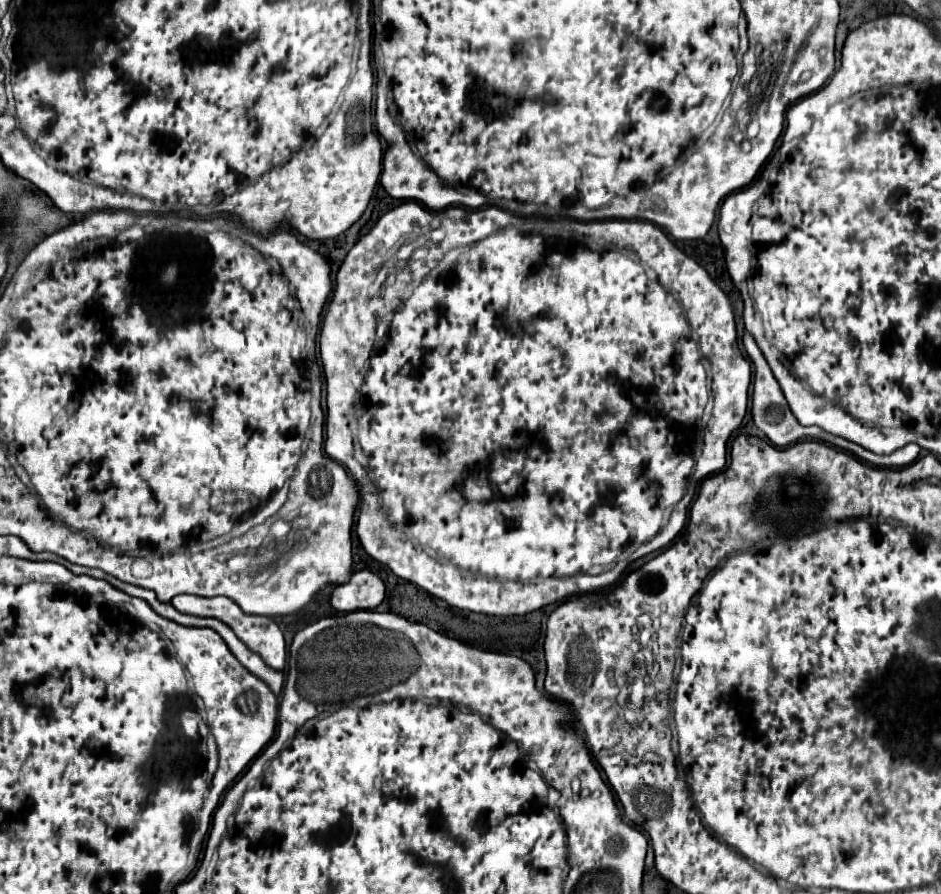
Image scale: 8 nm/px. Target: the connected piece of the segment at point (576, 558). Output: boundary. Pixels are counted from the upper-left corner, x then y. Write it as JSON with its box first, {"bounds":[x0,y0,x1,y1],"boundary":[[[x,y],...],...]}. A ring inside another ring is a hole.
{"bounds":[319,200,751,615],"boundary":[[[407,200],[407,201],[405,201],[405,202],[403,202],[403,203],[402,203],[402,204],[401,204],[401,205],[399,205],[399,206],[398,206],[398,207],[396,207],[396,208],[394,208],[394,209],[392,209],[392,210],[390,210],[390,211],[389,211],[389,212],[387,212],[387,213],[386,213],[386,214],[384,214],[384,215],[383,215],[383,216],[381,216],[381,218],[380,218],[380,219],[379,219],[379,220],[378,220],[378,222],[377,222],[377,223],[376,223],[376,225],[375,225],[375,226],[374,226],[374,227],[373,227],[373,228],[372,228],[372,229],[371,229],[371,231],[369,231],[369,233],[367,233],[367,234],[366,234],[366,235],[363,235],[363,236],[362,236],[362,237],[361,237],[361,238],[360,238],[360,239],[359,239],[359,241],[357,241],[357,243],[356,243],[356,244],[355,244],[355,245],[354,245],[354,246],[353,246],[353,248],[352,248],[352,249],[351,249],[351,250],[350,250],[350,251],[349,251],[349,253],[347,253],[347,257],[345,257],[345,261],[343,261],[343,265],[341,265],[341,267],[339,267],[339,273],[337,273],[337,285],[335,285],[335,291],[333,291],[333,299],[331,299],[331,303],[329,303],[329,309],[327,309],[327,313],[325,313],[325,319],[323,319],[323,327],[321,327],[321,337],[319,337],[319,351],[321,351],[321,363],[323,363],[323,375],[325,375],[325,383],[327,383],[327,439],[325,439],[325,453],[327,453],[327,455],[329,455],[329,457],[331,457],[331,459],[335,459],[335,461],[337,461],[337,463],[341,463],[341,465],[343,465],[343,467],[347,467],[347,471],[349,471],[349,473],[351,473],[351,477],[353,477],[353,479],[355,479],[355,481],[357,481],[357,485],[359,485],[359,495],[361,495],[361,503],[359,503],[359,521],[357,521],[357,535],[359,535],[359,541],[361,541],[361,545],[363,545],[363,549],[365,549],[365,551],[367,551],[367,553],[369,553],[369,555],[371,555],[371,557],[373,557],[373,559],[375,559],[375,561],[379,561],[379,563],[383,563],[383,565],[387,565],[387,567],[389,567],[389,569],[391,569],[391,571],[393,571],[393,573],[395,573],[395,575],[397,575],[397,577],[401,577],[401,579],[405,579],[405,581],[409,581],[409,583],[415,583],[415,585],[419,585],[419,587],[421,587],[421,589],[425,589],[425,591],[427,591],[427,593],[431,593],[431,595],[435,595],[435,597],[439,597],[439,599],[443,599],[443,601],[447,601],[447,603],[449,603],[449,605],[451,605],[451,607],[457,607],[457,609],[465,609],[465,611],[475,611],[475,613],[485,613],[485,615],[525,615],[525,613],[531,613],[531,611],[537,611],[537,609],[541,609],[541,607],[545,607],[545,605],[549,605],[549,603],[555,603],[555,601],[565,601],[565,599],[569,599],[569,597],[573,597],[573,595],[581,595],[581,593],[589,593],[589,591],[595,591],[595,589],[605,589],[605,587],[612,587],[612,586],[614,586],[614,585],[615,585],[615,584],[617,584],[617,582],[619,582],[619,581],[620,581],[620,580],[621,580],[621,579],[622,579],[622,577],[623,577],[623,576],[624,576],[624,573],[625,573],[625,567],[627,567],[627,565],[629,565],[629,563],[631,563],[631,561],[635,561],[635,559],[639,559],[639,558],[641,558],[641,557],[643,557],[643,556],[646,556],[646,555],[648,555],[648,554],[649,554],[649,553],[651,553],[651,551],[657,551],[657,550],[659,550],[659,549],[664,549],[664,548],[666,548],[666,547],[667,547],[667,546],[669,546],[669,545],[670,545],[670,544],[671,544],[671,543],[672,543],[672,541],[674,541],[674,540],[675,540],[675,539],[676,539],[676,537],[677,537],[677,536],[678,536],[678,535],[679,535],[679,534],[680,534],[680,532],[681,532],[681,527],[683,527],[683,523],[685,523],[685,509],[687,509],[687,505],[689,505],[689,503],[679,503],[679,507],[675,507],[675,511],[671,511],[671,509],[673,509],[673,505],[677,505],[677,501],[680,501],[680,500],[681,500],[681,499],[682,499],[682,498],[683,498],[683,497],[684,497],[684,495],[685,495],[685,494],[686,494],[686,493],[688,493],[688,492],[689,492],[689,495],[696,495],[696,491],[697,491],[697,485],[698,485],[698,483],[699,483],[699,482],[701,482],[701,481],[702,481],[702,480],[703,480],[703,479],[704,479],[704,478],[706,478],[706,477],[708,477],[708,476],[710,476],[710,475],[711,475],[711,474],[714,474],[714,473],[717,473],[717,472],[718,472],[718,471],[721,471],[721,469],[723,469],[723,467],[725,467],[725,461],[727,461],[727,439],[729,439],[729,435],[731,435],[731,433],[733,433],[733,431],[735,431],[735,429],[737,429],[737,427],[739,427],[739,425],[741,425],[741,421],[743,421],[743,417],[745,417],[745,415],[746,415],[746,413],[747,413],[747,409],[748,409],[748,405],[749,405],[749,395],[748,395],[748,391],[749,391],[749,385],[750,385],[750,383],[751,383],[751,367],[749,367],[749,360],[747,360],[747,359],[746,359],[746,358],[745,358],[745,357],[743,357],[743,355],[742,355],[742,354],[741,354],[741,351],[739,351],[739,347],[737,347],[737,337],[735,337],[735,319],[733,319],[733,309],[731,309],[731,303],[729,303],[729,299],[727,299],[727,295],[725,295],[725,293],[723,293],[723,291],[721,291],[721,289],[719,289],[719,285],[717,285],[717,283],[715,283],[715,281],[713,281],[713,279],[711,279],[711,277],[709,277],[709,273],[707,273],[707,271],[705,271],[705,269],[703,269],[703,267],[701,267],[701,265],[699,265],[699,263],[695,263],[695,261],[693,261],[693,259],[691,259],[691,257],[689,257],[689,256],[688,256],[688,255],[687,255],[687,254],[686,254],[686,253],[685,253],[685,252],[684,252],[684,251],[682,251],[682,250],[681,250],[681,249],[679,249],[679,248],[678,248],[678,247],[677,247],[677,246],[676,246],[676,245],[675,245],[675,243],[674,243],[674,242],[673,242],[673,241],[672,241],[672,240],[671,240],[671,239],[670,239],[670,238],[669,238],[669,237],[668,237],[668,236],[667,236],[667,234],[666,234],[666,233],[665,233],[665,232],[664,232],[664,231],[663,231],[663,230],[662,230],[662,228],[660,228],[660,227],[659,227],[659,226],[657,226],[657,225],[653,225],[653,223],[647,223],[647,221],[629,221],[629,223],[627,223],[627,221],[619,221],[619,219],[609,219],[609,220],[599,220],[599,221],[577,221],[577,220],[573,220],[573,219],[571,219],[571,220],[569,220],[569,221],[568,221],[568,222],[566,222],[566,221],[565,221],[565,219],[561,219],[561,220],[559,220],[559,219],[558,219],[558,220],[553,220],[553,219],[545,219],[545,218],[542,218],[542,217],[537,217],[537,216],[536,216],[536,223],[535,223],[535,216],[531,216],[531,217],[522,217],[522,216],[518,216],[518,215],[515,215],[515,214],[513,214],[513,213],[510,213],[510,212],[509,212],[509,211],[506,211],[506,210],[503,210],[503,209],[497,209],[497,207],[485,207],[485,209],[467,209],[467,208],[464,208],[464,207],[449,207],[449,208],[447,208],[447,209],[444,209],[444,210],[441,210],[441,211],[438,211],[438,212],[433,212],[433,211],[430,211],[430,210],[428,210],[428,209],[426,209],[426,208],[425,208],[425,207],[423,207],[423,208],[422,208],[422,206],[421,206],[421,204],[420,204],[420,203],[418,203],[418,202],[416,202],[416,201],[414,201],[414,200]],[[443,261],[444,261],[444,263],[446,263],[446,262],[447,262],[447,269],[445,269],[445,270],[444,270],[444,273],[443,273],[443,275],[439,275],[439,277],[437,277],[437,279],[425,279],[425,281],[423,281],[423,283],[421,283],[421,285],[419,285],[419,284],[420,284],[420,281],[421,281],[421,280],[423,280],[423,279],[424,279],[424,277],[425,277],[425,276],[426,276],[426,275],[427,275],[427,274],[429,274],[429,273],[430,273],[430,272],[431,272],[431,271],[432,271],[432,270],[433,270],[433,269],[435,269],[435,268],[436,268],[436,267],[438,267],[438,266],[439,266],[439,264],[441,264],[441,263],[442,263],[442,262],[443,262]],[[404,301],[405,301],[405,303],[403,303],[403,305],[401,305],[401,307],[399,307],[399,315],[395,315],[395,317],[393,317],[393,316],[394,316],[394,312],[395,312],[395,310],[396,310],[396,309],[397,309],[397,308],[398,308],[398,306],[399,306],[399,303],[401,303],[401,302],[404,302]],[[388,331],[389,331],[389,341],[387,341],[387,345],[385,345],[385,347],[383,347],[383,351],[381,351],[381,353],[379,353],[379,355],[375,355],[375,357],[371,357],[371,349],[373,349],[373,341],[374,341],[374,345],[382,345],[382,343],[383,343],[383,340],[385,340],[385,337],[386,337],[386,335],[387,335],[387,333],[388,333]],[[469,381],[473,381],[473,387],[471,387],[471,389],[467,389],[467,383],[469,383]],[[351,420],[357,420],[357,425],[359,425],[359,433],[357,433],[357,439],[359,439],[359,445],[361,445],[361,449],[363,449],[363,453],[365,453],[365,457],[367,457],[367,463],[369,463],[369,465],[367,465],[367,469],[369,469],[369,475],[371,475],[371,481],[373,481],[373,483],[375,483],[375,485],[377,485],[377,491],[379,491],[379,495],[367,495],[367,479],[369,479],[369,475],[367,475],[367,471],[365,471],[365,467],[363,467],[363,465],[361,465],[361,463],[359,463],[359,461],[357,461],[357,459],[355,459],[355,445],[353,445],[353,431],[351,431],[351,427],[349,427],[349,425],[351,425]],[[471,507],[473,507],[473,509],[477,509],[477,507],[479,507],[479,511],[473,511],[473,513],[471,513],[471,515],[469,515],[469,509],[471,509]]]}

